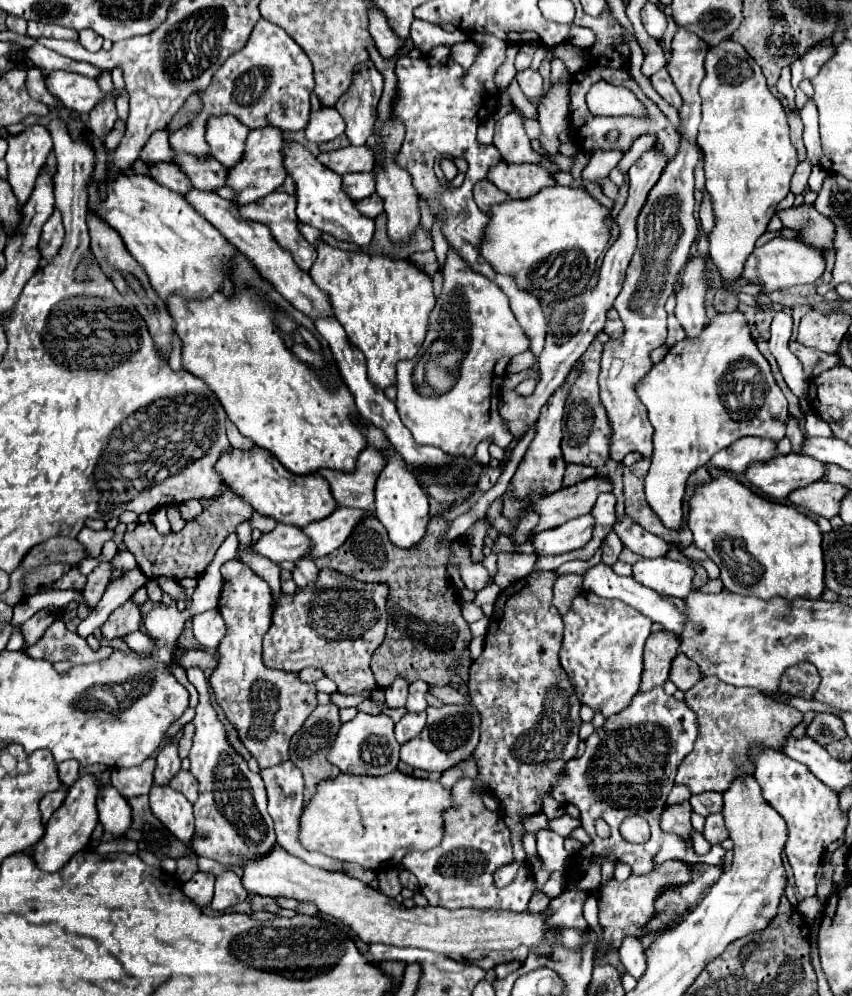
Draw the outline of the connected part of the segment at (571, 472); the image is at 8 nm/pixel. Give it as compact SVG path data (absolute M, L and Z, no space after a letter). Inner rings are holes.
M570 463L570 465L566 467L566 475L564 475L564 487L576 485L576 483L580 483L580 481L584 481L584 479L590 479L590 477L594 477L594 473L596 473L596 469L592 469L592 467Z

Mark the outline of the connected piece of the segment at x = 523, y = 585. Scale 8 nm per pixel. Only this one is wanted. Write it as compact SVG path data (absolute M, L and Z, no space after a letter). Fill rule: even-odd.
M532 571L526 579L516 581L500 593L494 603L494 613L490 617L490 627L486 633L486 645L482 655L470 667L468 695L482 715L480 725L480 745L472 755L478 765L478 777L474 785L480 793L492 793L500 805L504 823L510 829L510 841L514 847L516 861L499 868L494 873L494 884L505 887L510 884L520 866L525 862L526 853L522 847L522 837L526 829L522 821L530 815L542 813L542 799L550 795L556 779L564 773L566 763L574 759L578 749L578 729L580 729L580 701L576 691L570 685L568 675L564 673L558 653L562 637L562 617L552 605L552 585L556 581L554 573L536 573Z

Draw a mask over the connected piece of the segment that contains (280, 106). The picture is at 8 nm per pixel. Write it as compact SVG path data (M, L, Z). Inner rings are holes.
M260 19L256 23L248 43L244 45L244 49L240 49L238 53L228 57L228 61L214 73L208 89L198 93L200 101L202 101L200 113L188 125L180 127L178 131L174 131L170 135L170 147L176 153L188 153L188 155L194 155L200 159L212 157L204 135L206 135L206 123L214 115L234 115L238 121L246 123L248 129L276 125L282 131L302 131L308 123L308 117L310 117L310 93L312 93L312 89L314 89L314 75L312 75L312 63L310 63L308 55L300 49L300 45L282 27L278 27L266 19Z

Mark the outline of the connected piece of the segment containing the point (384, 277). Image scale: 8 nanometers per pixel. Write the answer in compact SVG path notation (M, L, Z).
M328 243L316 247L318 259L310 277L330 295L334 315L344 327L352 345L362 349L368 361L368 379L386 389L396 383L396 363L412 359L426 335L428 313L436 303L432 277L410 259L392 259L386 255L350 253Z

